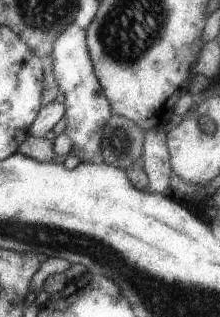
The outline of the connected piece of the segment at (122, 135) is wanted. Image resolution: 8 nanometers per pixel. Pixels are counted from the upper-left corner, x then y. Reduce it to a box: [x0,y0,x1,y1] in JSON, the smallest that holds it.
[100,115,144,171]

